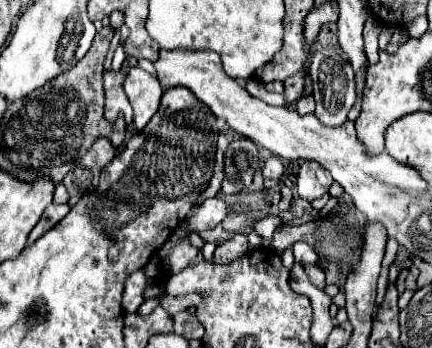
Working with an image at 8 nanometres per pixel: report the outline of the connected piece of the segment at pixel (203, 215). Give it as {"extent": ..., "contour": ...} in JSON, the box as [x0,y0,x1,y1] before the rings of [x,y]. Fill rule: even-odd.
{"extent":[187,198,231,232],"contour":[[[209,198],[205,200],[201,206],[197,206],[193,210],[193,214],[187,218],[187,224],[199,232],[199,230],[207,230],[211,226],[217,226],[219,222],[223,222],[223,218],[231,212],[231,204],[227,204],[223,198]]]}

